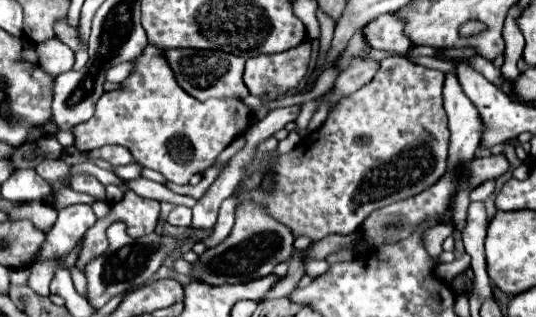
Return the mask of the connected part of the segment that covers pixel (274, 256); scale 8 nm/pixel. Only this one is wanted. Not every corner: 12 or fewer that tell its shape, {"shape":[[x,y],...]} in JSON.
{"shape":[[251,201],[231,235],[193,263],[209,285],[265,277],[295,237]]}

